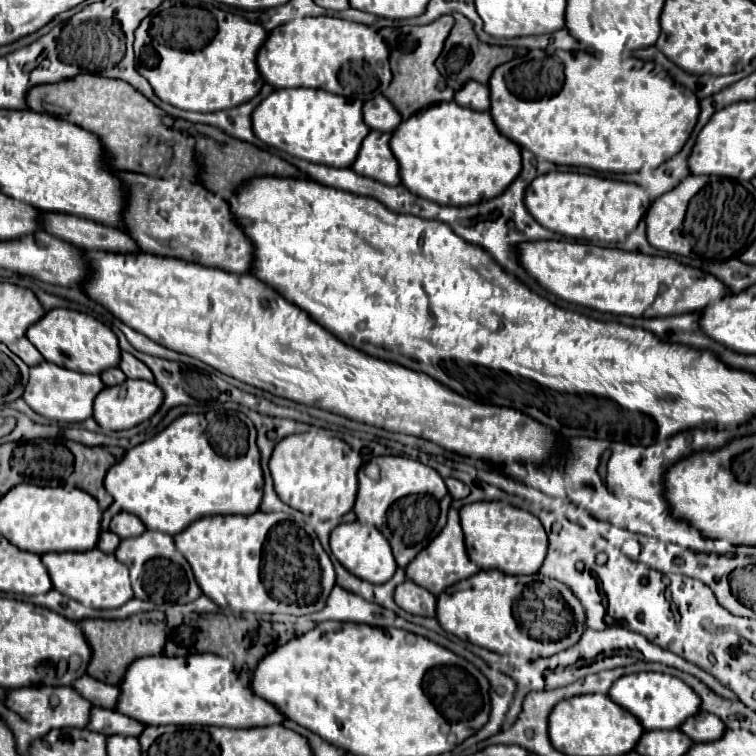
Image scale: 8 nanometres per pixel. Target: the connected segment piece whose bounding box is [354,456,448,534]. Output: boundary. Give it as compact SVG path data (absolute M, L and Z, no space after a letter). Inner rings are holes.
M378 456L372 462L380 468L380 478L372 480L366 474L366 470L360 468L360 472L358 472L358 496L356 496L354 512L358 516L358 522L372 524L378 530L382 530L384 534L388 532L386 512L388 512L390 504L394 504L398 498L410 496L410 494L430 494L436 500L440 500L448 494L448 488L444 484L442 476L434 468L430 468L418 460L410 460L410 458L402 458L402 456ZM372 504L374 504L374 508L372 508Z

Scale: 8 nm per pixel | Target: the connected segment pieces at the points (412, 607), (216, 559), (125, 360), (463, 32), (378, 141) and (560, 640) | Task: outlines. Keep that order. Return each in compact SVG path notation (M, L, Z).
M408 580L396 588L394 602L402 610L416 614L416 616L434 616L436 614L436 596Z
M256 512L249 516L240 515L216 515L206 518L206 520L196 520L186 528L186 532L178 532L174 536L176 550L184 554L188 564L192 566L194 578L202 592L214 600L220 608L230 608L236 612L254 612L254 614L276 614L276 612L288 612L286 604L276 602L274 598L268 596L262 580L260 580L260 562L262 562L262 546L266 542L268 530L280 522L280 514L264 514Z
M122 352L122 362L120 362L120 370L128 376L128 378L142 378L148 382L154 382L152 372L148 370L148 366L144 362L140 362L138 358L134 358L128 352Z
M454 14L454 28L450 32L450 36L444 42L444 50L436 60L436 68L442 74L442 78L446 80L448 88L458 90L462 88L462 84L466 84L468 80L476 80L480 84L488 84L488 78L492 74L492 70L510 60L514 56L512 48L500 48L500 46L488 46L484 42L480 42L472 30L470 20L466 20L462 14Z
M370 130L370 134L362 142L358 158L352 164L354 172L370 176L372 180L378 180L382 184L400 184L398 162L388 146L390 136L392 134L388 132Z
M482 570L466 580L460 580L458 584L446 588L438 596L436 618L446 632L458 636L460 640L468 640L470 644L482 646L482 648L498 652L498 654L522 656L526 652L524 658L536 660L536 658L546 658L556 652L562 652L564 648L570 648L572 644L576 644L580 640L582 632L586 630L582 606L578 604L578 600L574 600L574 596L570 592L564 592L564 596L568 600L562 598L560 634L544 634L540 638L532 638L518 628L518 624L512 616L512 604L518 598L516 576L508 576L498 570Z

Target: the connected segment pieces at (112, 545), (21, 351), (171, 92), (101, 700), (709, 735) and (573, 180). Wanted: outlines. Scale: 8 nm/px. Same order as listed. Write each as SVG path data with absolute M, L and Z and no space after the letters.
M102 532L96 548L102 548L102 552L114 552L118 544L120 544L120 538L114 532Z
M20 338L18 342L10 344L8 348L10 348L18 358L22 358L28 366L38 366L40 362L44 362L44 356L28 342L28 338Z
M204 4L202 8L216 18L216 36L200 50L178 50L170 44L156 42L148 34L156 12L146 16L134 32L136 70L150 82L162 102L190 112L218 112L238 106L258 94L264 80L256 68L256 52L268 34L260 24L248 22L238 14L224 12L214 4Z
M80 676L70 684L82 698L86 698L92 706L100 708L114 708L114 700L118 698L118 686L102 684L90 676Z
M698 712L690 716L690 720L686 720L680 730L694 742L712 742L724 734L724 724L710 712Z
M548 172L538 176L524 194L526 210L544 228L570 238L600 238L600 242L620 242L640 222L650 206L650 198L638 184L606 180L588 174Z

